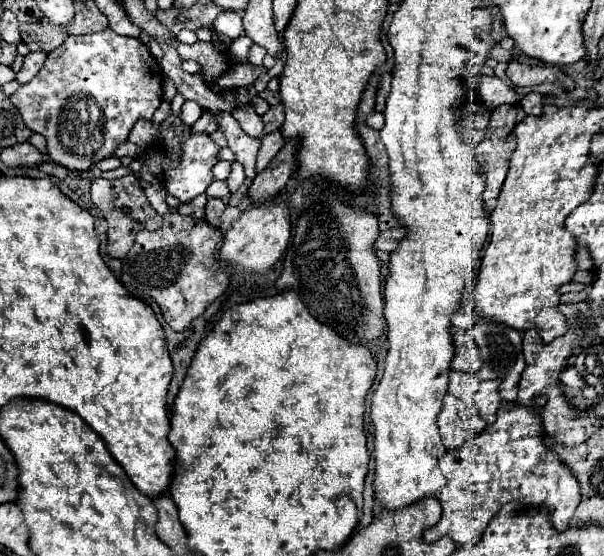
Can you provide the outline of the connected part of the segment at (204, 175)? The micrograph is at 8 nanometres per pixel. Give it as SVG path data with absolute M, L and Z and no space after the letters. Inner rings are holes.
M190 135L184 141L182 161L170 165L168 157L162 159L166 191L178 197L182 203L190 203L202 195L212 183L212 165L216 163L220 147L208 135Z

